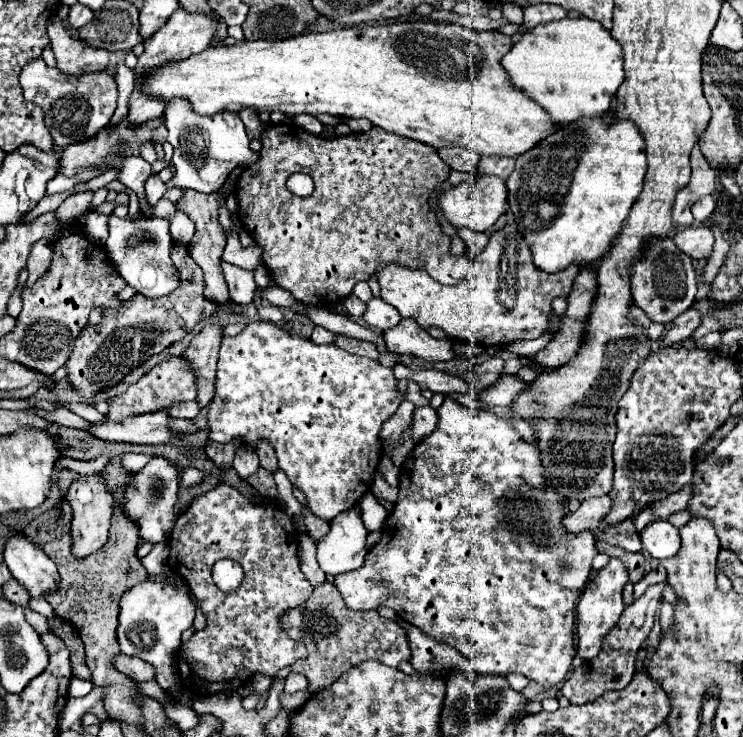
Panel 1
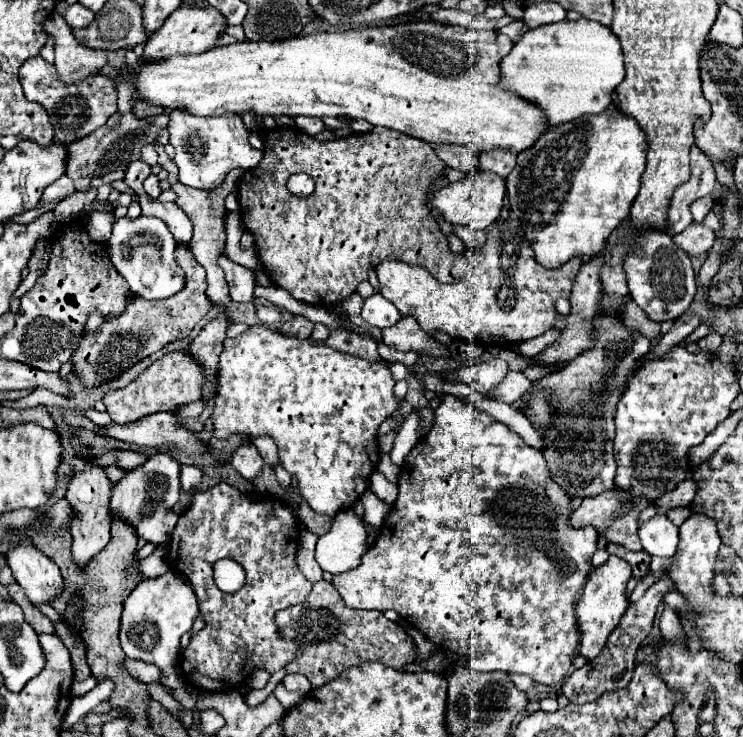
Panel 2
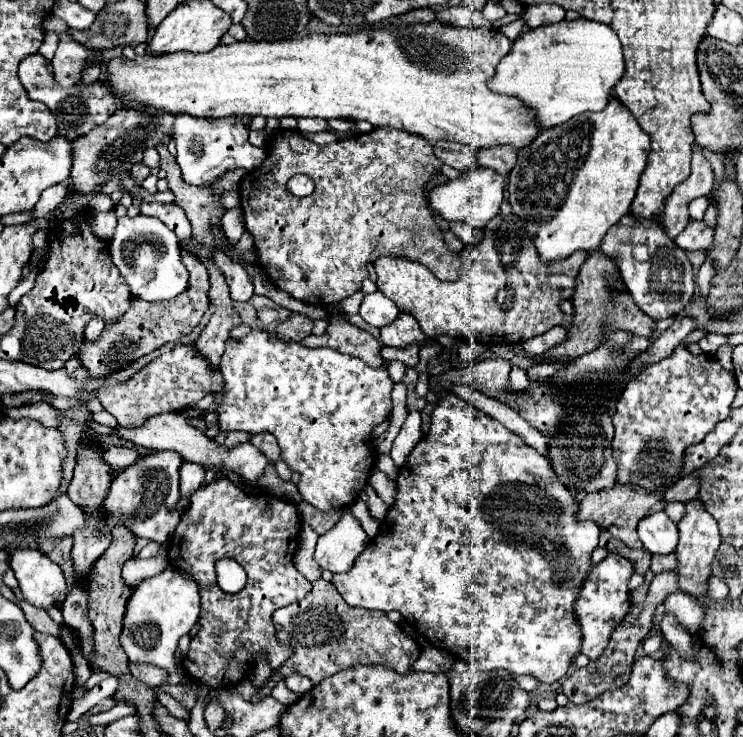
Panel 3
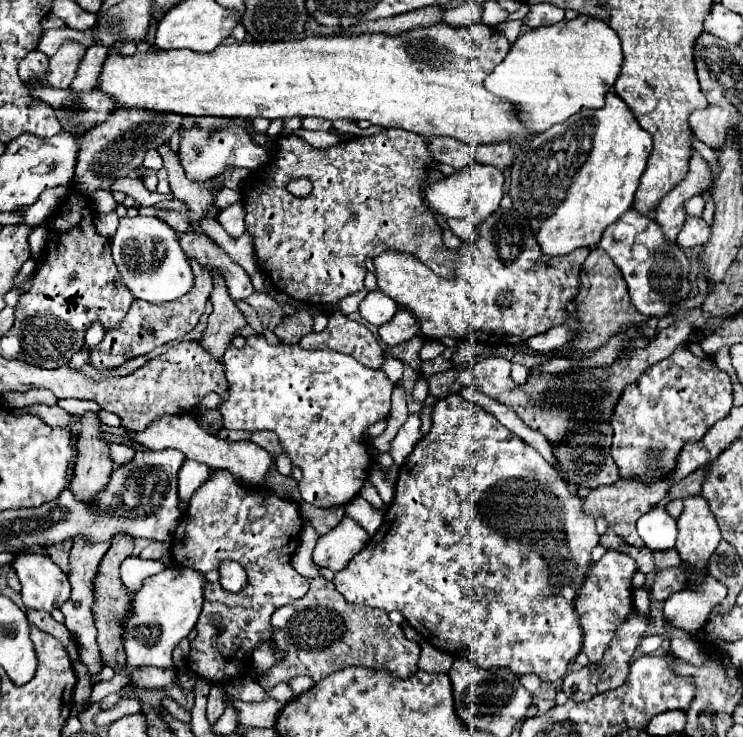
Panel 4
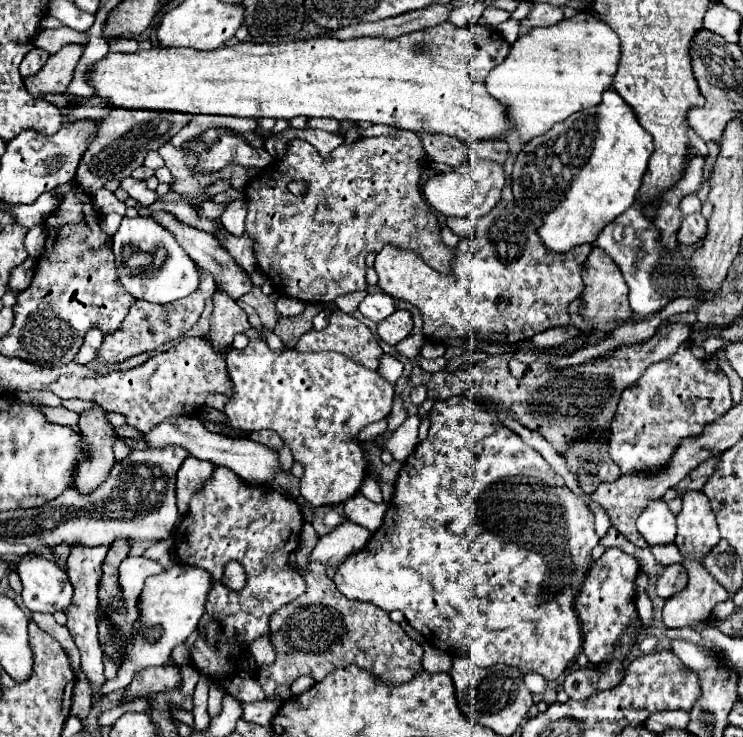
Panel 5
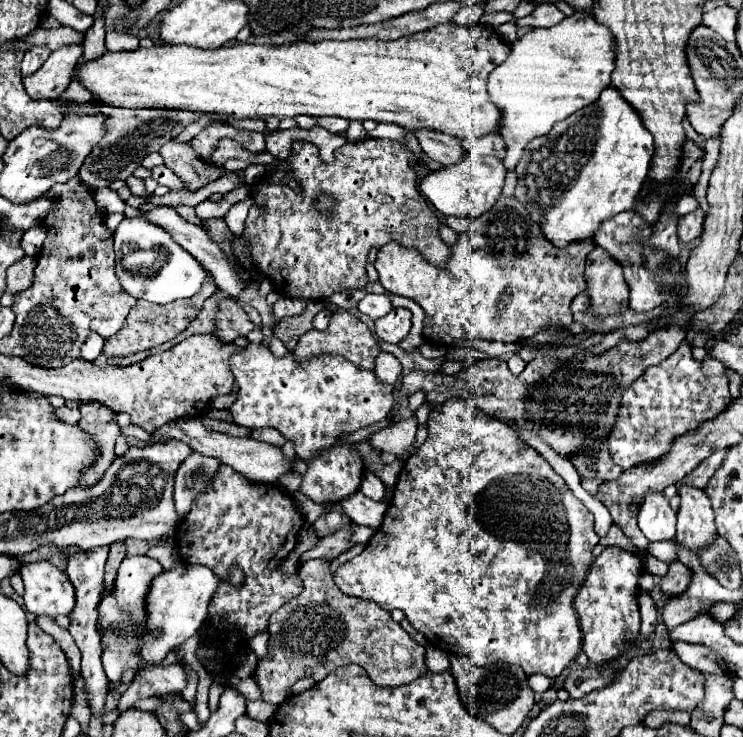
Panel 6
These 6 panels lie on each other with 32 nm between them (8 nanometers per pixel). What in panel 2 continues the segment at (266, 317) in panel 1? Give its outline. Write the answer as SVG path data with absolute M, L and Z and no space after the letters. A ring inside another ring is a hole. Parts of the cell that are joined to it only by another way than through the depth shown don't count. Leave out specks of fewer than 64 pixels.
M258 305L256 308L257 316L263 324L272 325L281 321L281 313L278 307L265 307Z

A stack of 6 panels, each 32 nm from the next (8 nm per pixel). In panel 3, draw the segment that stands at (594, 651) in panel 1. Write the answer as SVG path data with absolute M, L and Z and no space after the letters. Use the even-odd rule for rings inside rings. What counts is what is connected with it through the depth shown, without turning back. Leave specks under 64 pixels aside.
M608 552L608 556L598 562L590 572L588 578L580 590L580 596L576 600L576 616L582 628L582 654L586 654L590 660L598 660L608 646L608 640L612 638L612 632L624 620L630 608L630 592L628 592L628 580L634 572L634 564L616 554Z

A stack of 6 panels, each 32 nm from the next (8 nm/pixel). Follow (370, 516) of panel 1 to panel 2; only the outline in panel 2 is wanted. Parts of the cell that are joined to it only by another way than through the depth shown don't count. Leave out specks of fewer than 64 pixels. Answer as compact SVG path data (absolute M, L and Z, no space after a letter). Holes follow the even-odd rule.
M366 490L364 496L362 496L362 502L364 502L364 508L366 508L366 514L364 514L364 520L370 522L372 526L380 526L384 516L388 514L390 506L386 502L382 502L372 490Z

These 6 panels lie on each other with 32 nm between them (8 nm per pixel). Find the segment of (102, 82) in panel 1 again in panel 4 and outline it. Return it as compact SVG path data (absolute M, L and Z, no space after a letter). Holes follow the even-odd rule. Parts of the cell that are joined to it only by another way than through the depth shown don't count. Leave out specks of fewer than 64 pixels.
M34 50L30 52L22 62L20 62L20 78L24 84L28 84L30 80L40 80L40 76L44 76L44 70L46 70L46 64L48 64L48 56L40 50ZM36 88L32 92L34 98L50 104L64 130L72 130L74 126L92 128L108 118L108 114L116 108L114 100L104 96L98 88L90 94L74 94L70 90L52 90L52 88Z

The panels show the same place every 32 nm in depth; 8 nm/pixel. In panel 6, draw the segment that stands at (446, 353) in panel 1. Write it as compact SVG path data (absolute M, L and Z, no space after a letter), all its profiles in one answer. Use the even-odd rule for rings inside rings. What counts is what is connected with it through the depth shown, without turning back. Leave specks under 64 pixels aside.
M392 308L388 316L382 316L380 320L374 320L374 330L380 340L390 344L400 344L410 328L412 328L412 312L406 308Z

